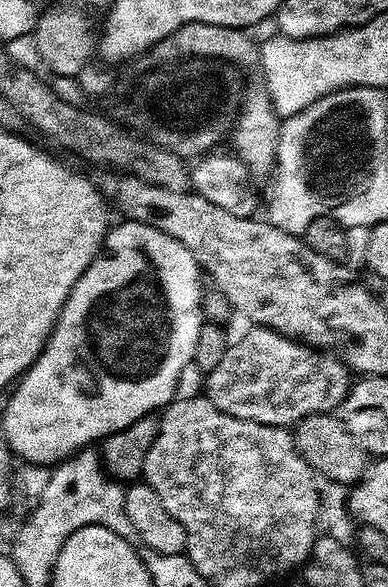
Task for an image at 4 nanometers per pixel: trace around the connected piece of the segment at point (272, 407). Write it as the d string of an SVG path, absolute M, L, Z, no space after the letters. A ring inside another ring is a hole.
M249 327L241 338L229 346L227 355L210 371L205 380L204 396L219 411L235 415L235 419L247 419L264 425L292 426L312 413L333 413L349 394L351 370L336 353L322 351L291 337L284 337L273 329Z

